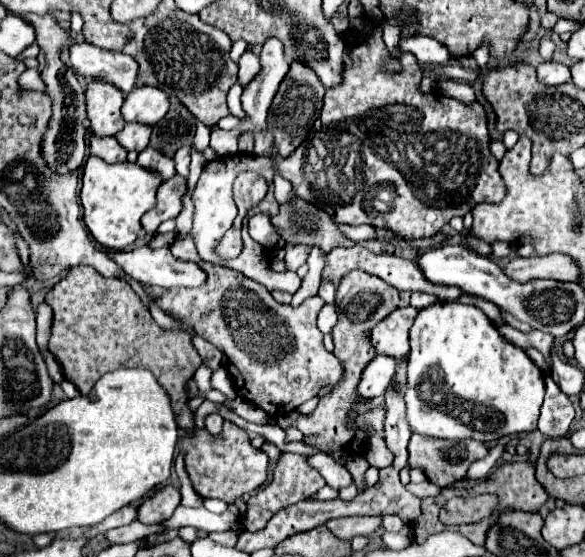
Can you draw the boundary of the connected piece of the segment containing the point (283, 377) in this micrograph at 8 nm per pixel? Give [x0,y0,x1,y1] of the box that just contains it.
[158,234,344,418]

